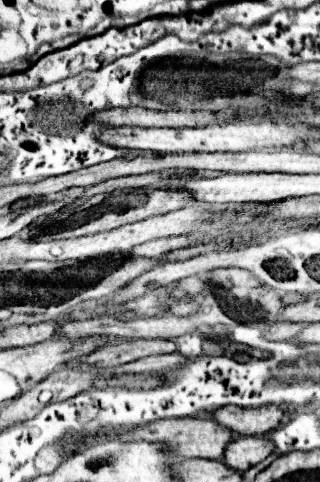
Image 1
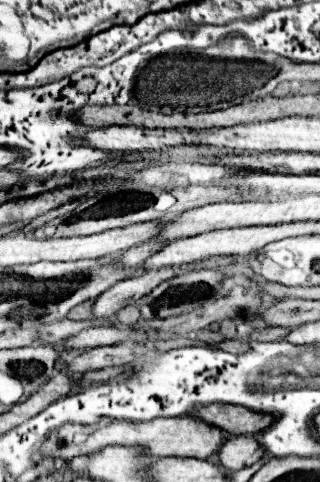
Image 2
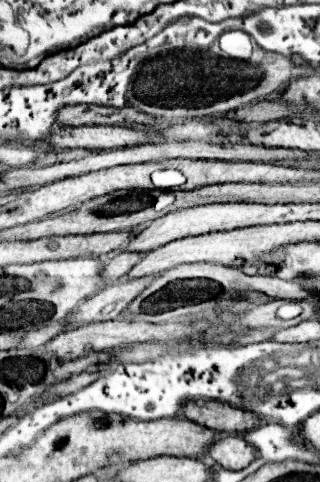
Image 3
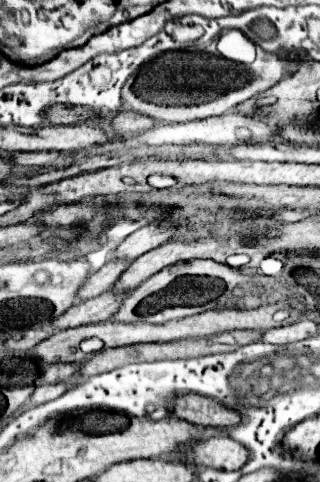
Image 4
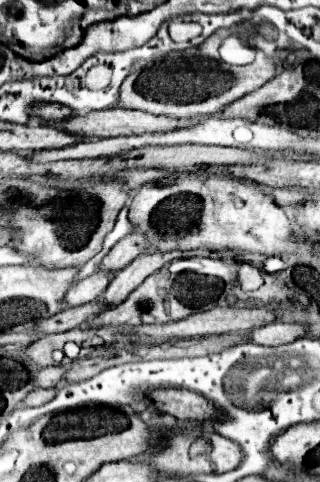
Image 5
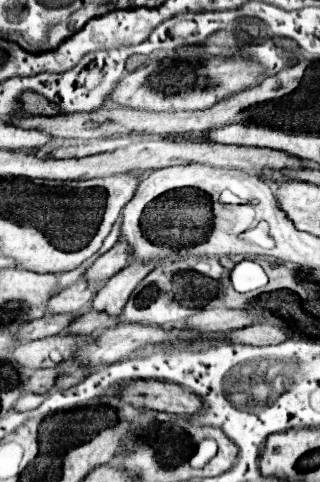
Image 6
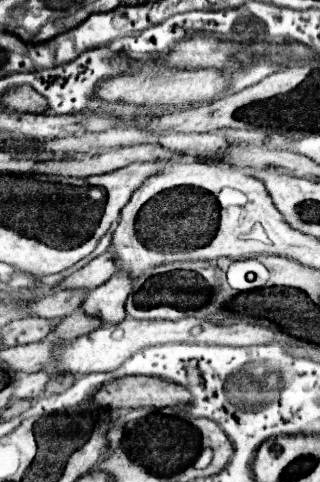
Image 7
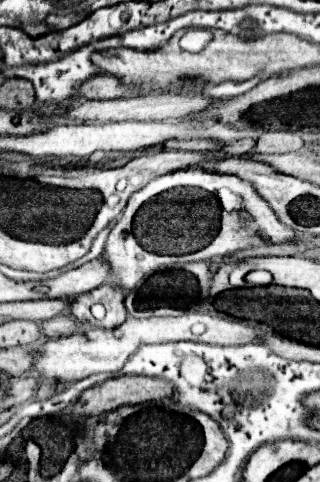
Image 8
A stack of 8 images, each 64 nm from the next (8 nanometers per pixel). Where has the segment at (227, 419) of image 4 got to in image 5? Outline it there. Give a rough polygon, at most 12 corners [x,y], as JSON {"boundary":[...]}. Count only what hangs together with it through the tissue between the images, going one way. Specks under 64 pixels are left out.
{"boundary":[[154,390],[160,412],[178,420],[220,418],[208,398],[190,390]]}

